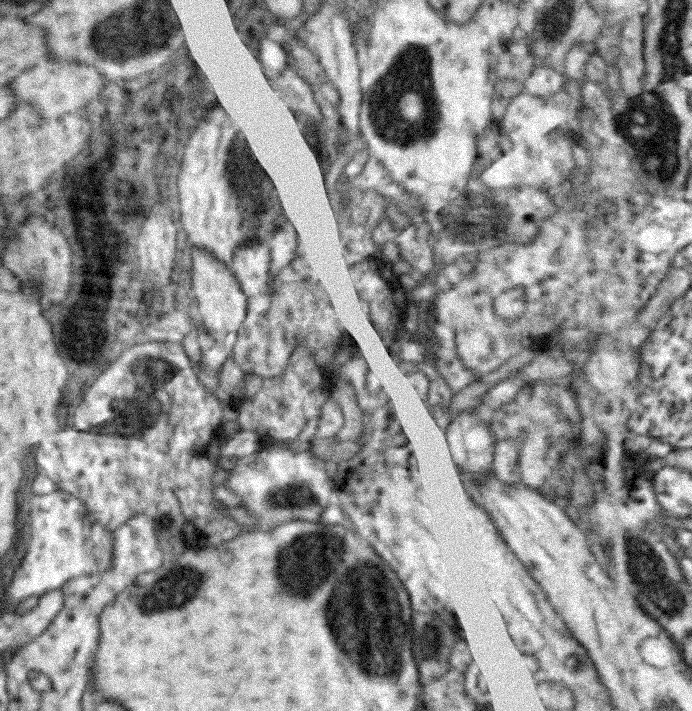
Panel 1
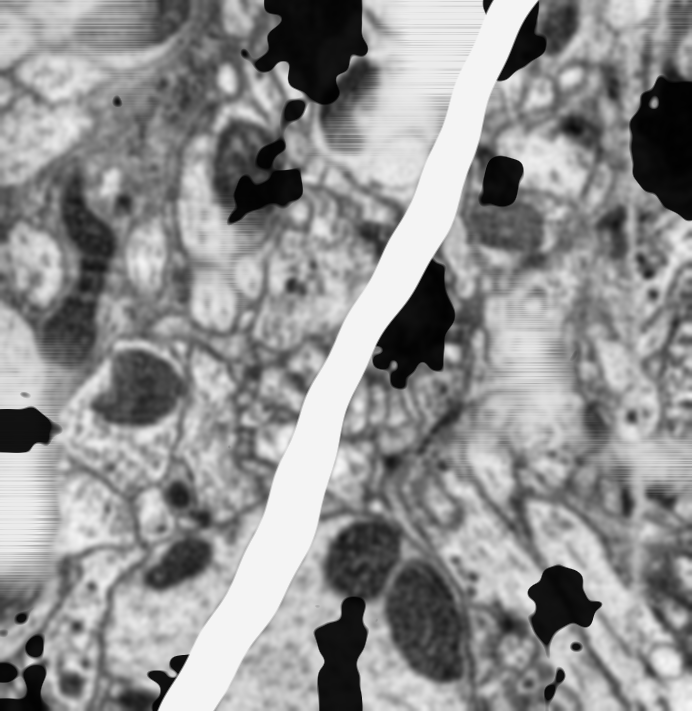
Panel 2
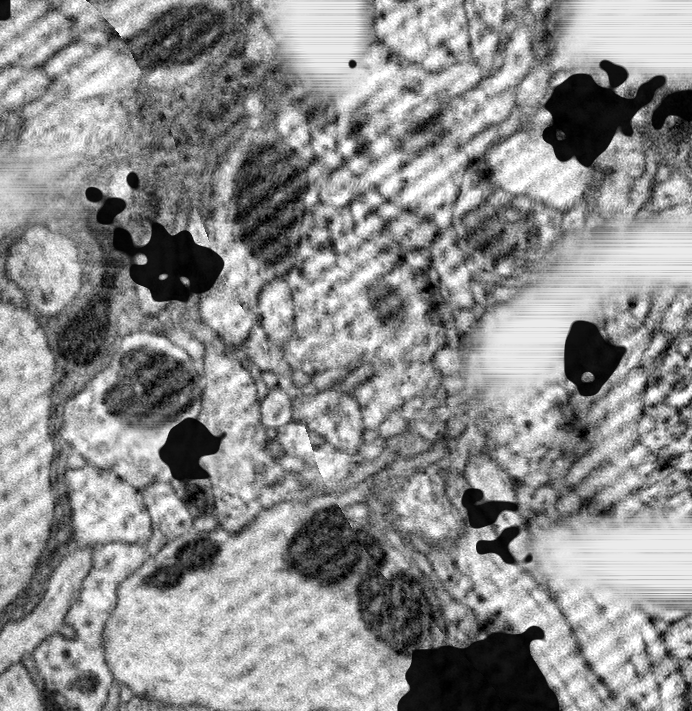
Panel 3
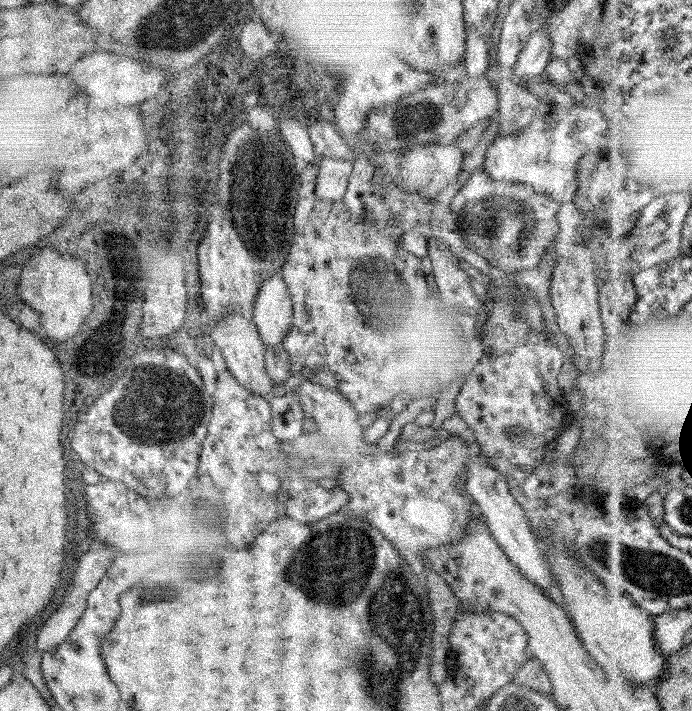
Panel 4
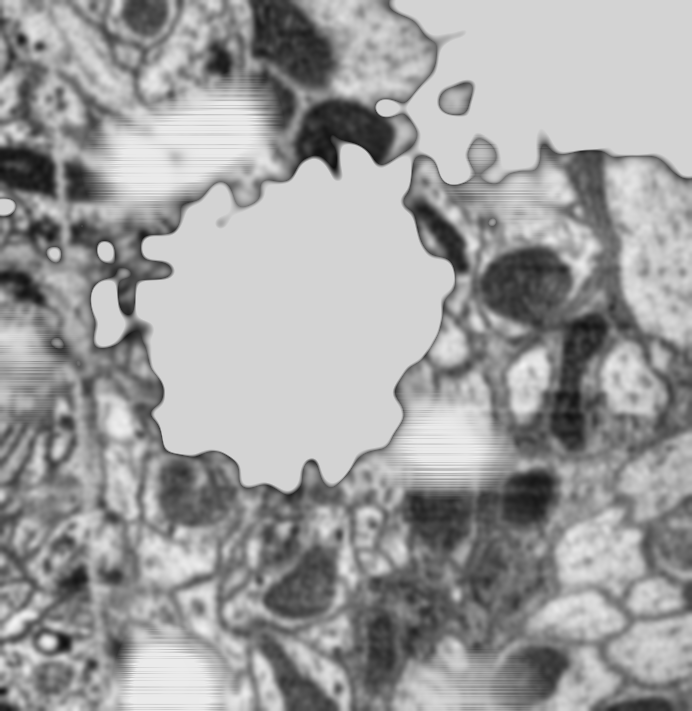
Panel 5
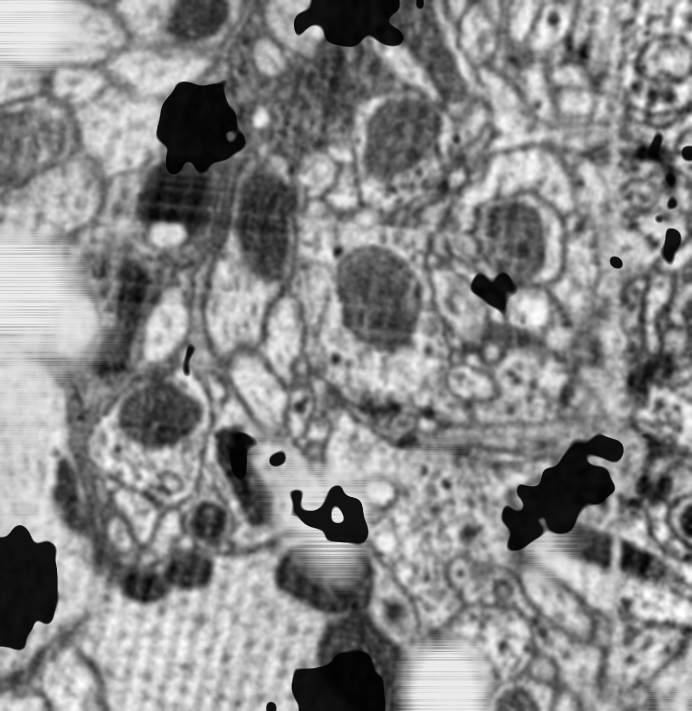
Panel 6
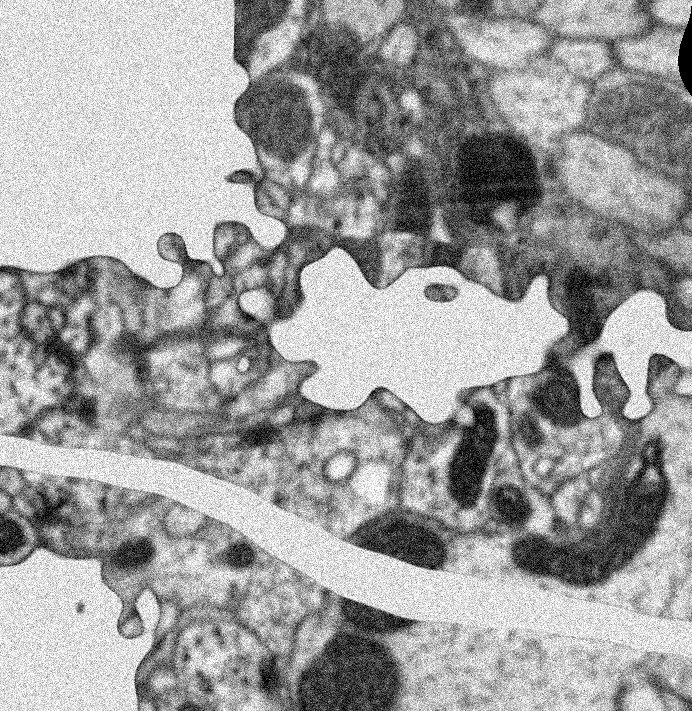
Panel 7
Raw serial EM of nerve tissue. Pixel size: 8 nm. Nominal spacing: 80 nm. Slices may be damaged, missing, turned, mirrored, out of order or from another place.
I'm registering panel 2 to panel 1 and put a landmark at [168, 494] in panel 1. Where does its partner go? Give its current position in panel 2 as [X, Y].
[180, 466]

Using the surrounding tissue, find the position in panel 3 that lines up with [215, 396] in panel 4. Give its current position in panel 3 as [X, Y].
[207, 383]

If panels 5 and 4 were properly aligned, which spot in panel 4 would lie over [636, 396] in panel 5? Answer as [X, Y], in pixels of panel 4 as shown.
[58, 291]

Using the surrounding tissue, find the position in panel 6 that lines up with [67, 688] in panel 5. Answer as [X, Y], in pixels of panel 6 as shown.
[650, 47]

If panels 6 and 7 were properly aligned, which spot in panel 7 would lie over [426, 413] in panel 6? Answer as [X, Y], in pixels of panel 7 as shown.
[291, 393]

